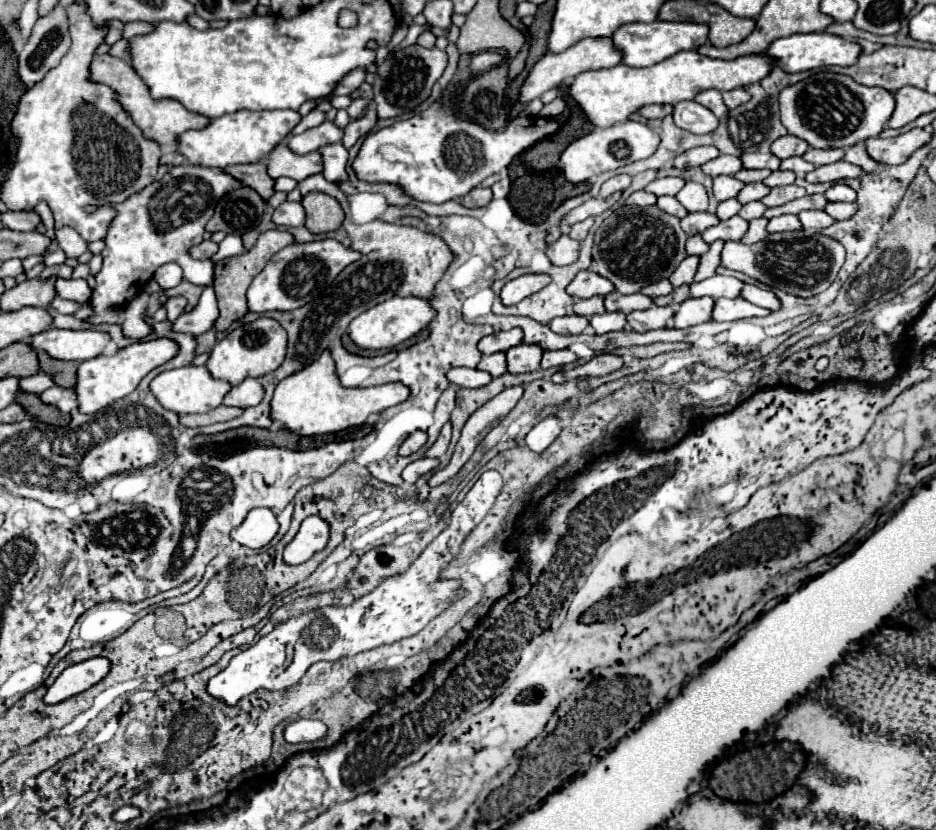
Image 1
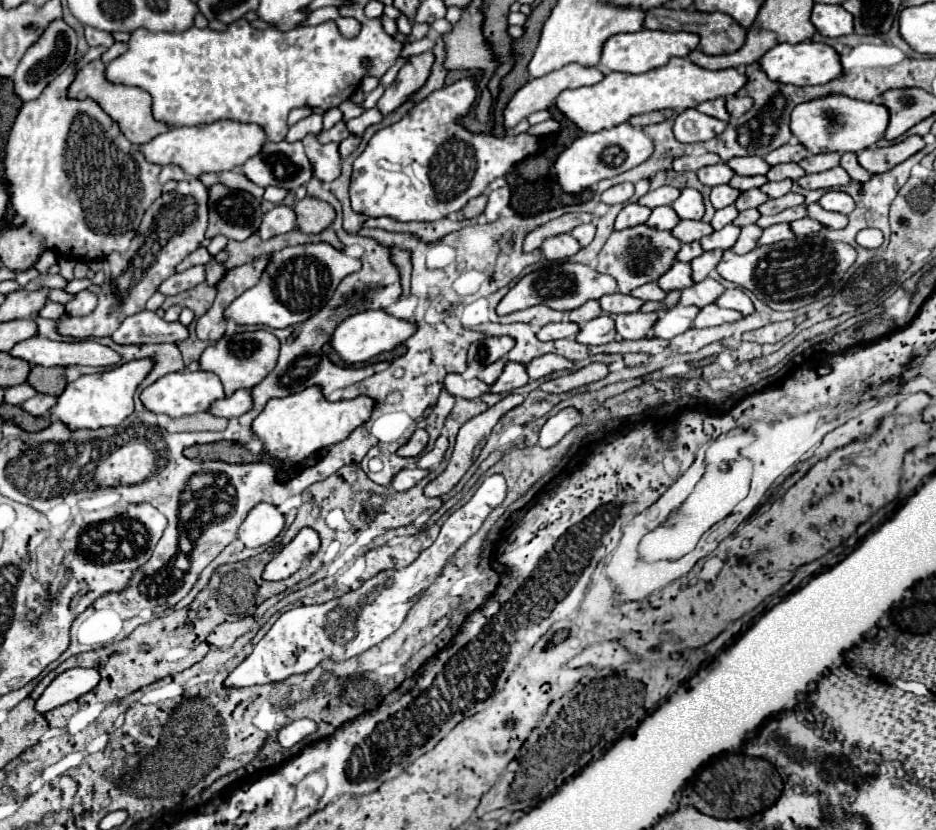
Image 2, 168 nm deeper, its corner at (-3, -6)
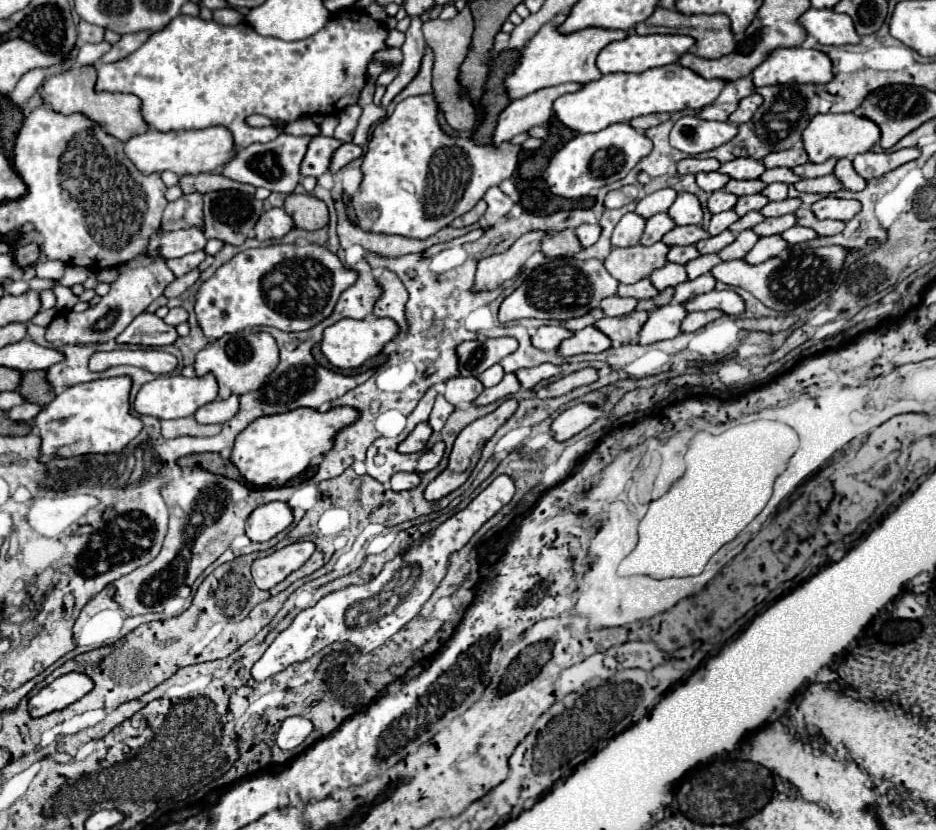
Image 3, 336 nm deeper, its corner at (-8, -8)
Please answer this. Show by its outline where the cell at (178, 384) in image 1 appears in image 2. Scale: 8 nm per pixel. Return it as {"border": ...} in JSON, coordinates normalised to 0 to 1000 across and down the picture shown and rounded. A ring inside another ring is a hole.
{"border":[[[193,447],[193,449],[181,449],[181,452],[168,457],[163,464],[155,466],[151,473],[151,486],[155,488],[155,493],[159,493],[163,498],[174,498],[181,502],[196,502],[196,500],[221,495],[228,483],[238,481],[238,478],[240,478],[238,464],[230,449]]]}

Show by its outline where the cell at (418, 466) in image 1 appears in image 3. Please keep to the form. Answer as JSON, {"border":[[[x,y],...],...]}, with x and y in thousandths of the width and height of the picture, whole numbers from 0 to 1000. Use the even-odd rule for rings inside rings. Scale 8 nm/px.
{"border":[[[423,570],[417,580],[417,587],[421,592],[434,592],[434,589],[442,589],[447,582],[449,582],[447,570]]]}

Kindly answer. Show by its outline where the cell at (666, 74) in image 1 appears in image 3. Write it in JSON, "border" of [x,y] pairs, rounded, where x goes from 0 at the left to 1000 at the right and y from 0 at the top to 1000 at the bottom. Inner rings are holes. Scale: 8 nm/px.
{"border":[[[726,76],[692,83],[684,90],[677,88],[652,88],[643,90],[639,98],[626,100],[620,110],[600,114],[592,122],[592,136],[594,141],[618,160],[637,160],[647,155],[656,148],[671,148],[677,141],[692,139],[692,136],[720,136],[729,131],[750,131],[754,127],[761,127],[771,107],[776,105],[776,98],[771,95],[752,95],[746,88],[741,88],[735,81],[729,81]]]}

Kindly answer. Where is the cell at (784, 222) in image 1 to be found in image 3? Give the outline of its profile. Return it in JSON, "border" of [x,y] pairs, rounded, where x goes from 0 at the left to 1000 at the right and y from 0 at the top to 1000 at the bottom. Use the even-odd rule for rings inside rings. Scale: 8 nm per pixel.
{"border":[[[823,283],[823,286],[814,286],[795,312],[808,319],[818,314],[821,310],[829,310],[829,305],[838,305],[840,300],[842,300],[842,293],[833,283]]]}

